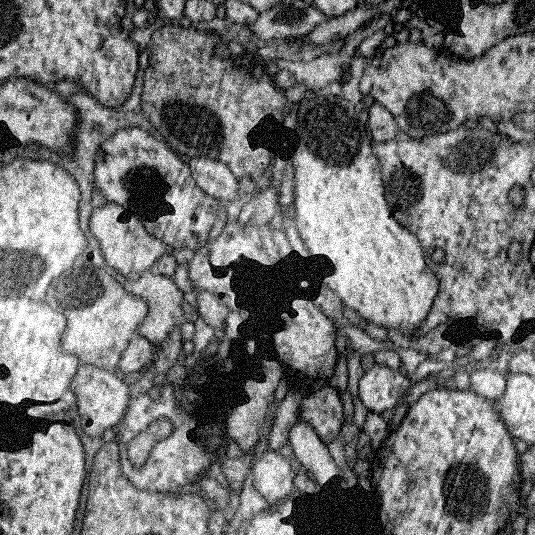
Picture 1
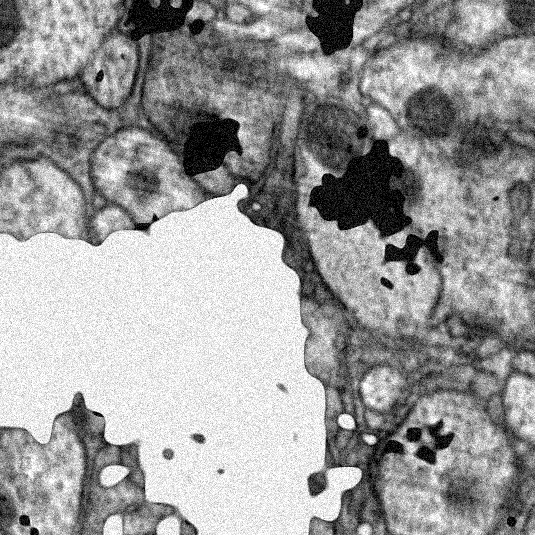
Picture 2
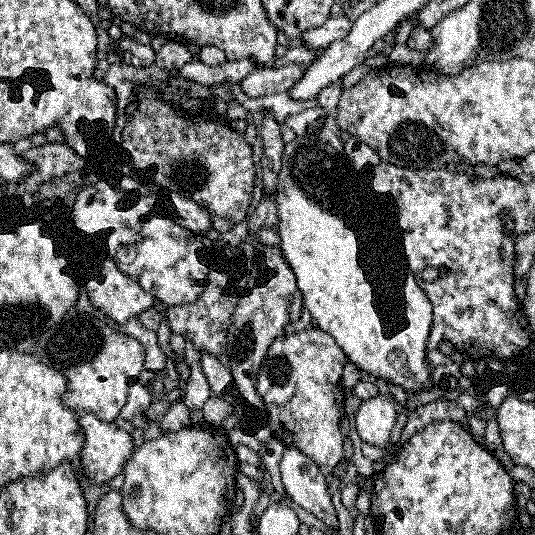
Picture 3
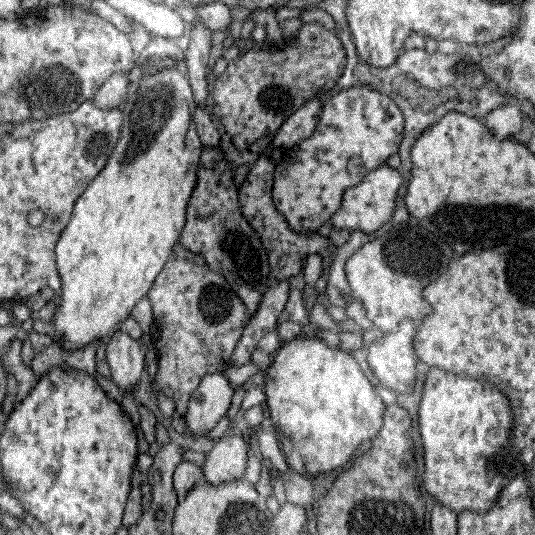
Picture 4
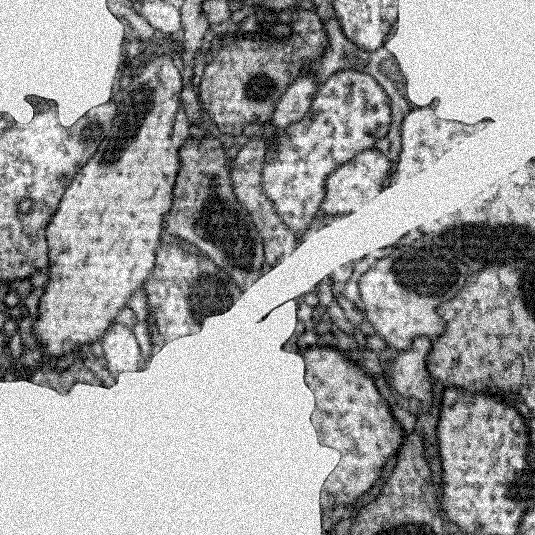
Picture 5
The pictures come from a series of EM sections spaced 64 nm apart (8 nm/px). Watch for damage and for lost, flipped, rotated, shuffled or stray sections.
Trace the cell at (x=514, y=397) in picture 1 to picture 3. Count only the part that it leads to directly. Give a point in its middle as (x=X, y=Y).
(x=527, y=435)

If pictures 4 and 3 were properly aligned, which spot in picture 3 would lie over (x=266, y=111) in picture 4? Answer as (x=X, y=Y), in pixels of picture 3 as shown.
(x=208, y=189)

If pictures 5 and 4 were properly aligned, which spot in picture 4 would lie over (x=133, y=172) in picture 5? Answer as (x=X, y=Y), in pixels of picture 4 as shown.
(x=143, y=186)

